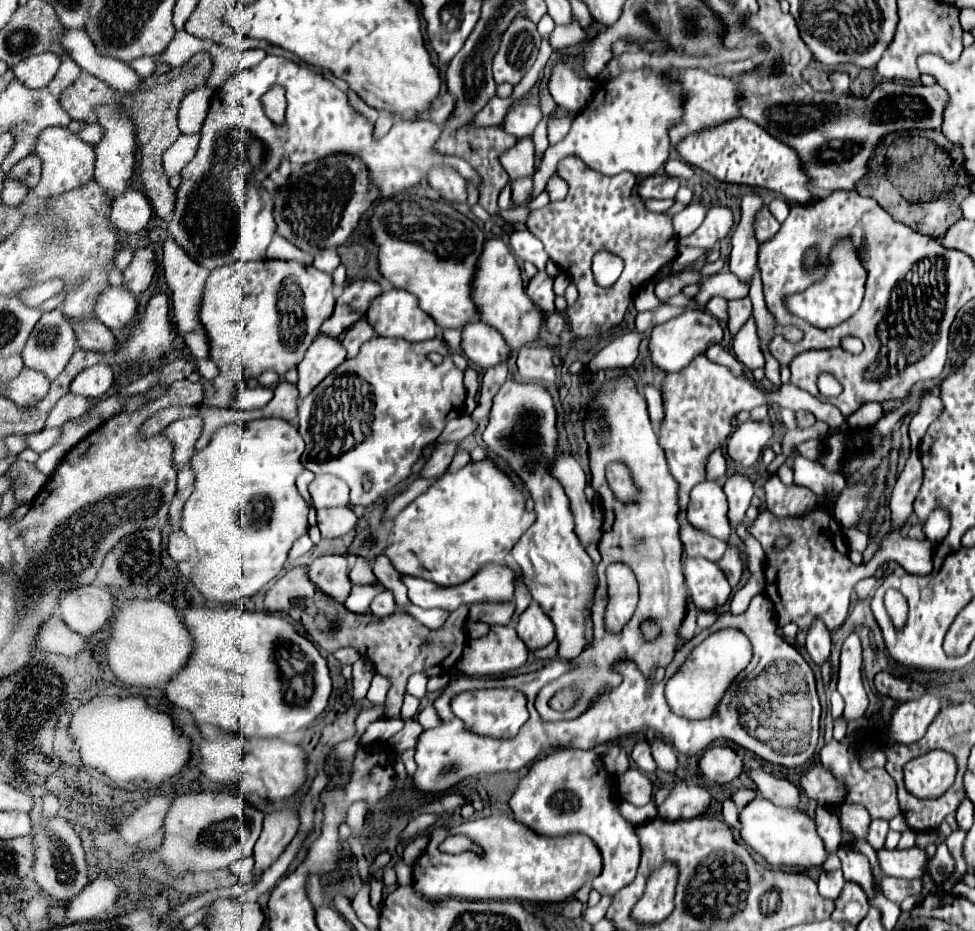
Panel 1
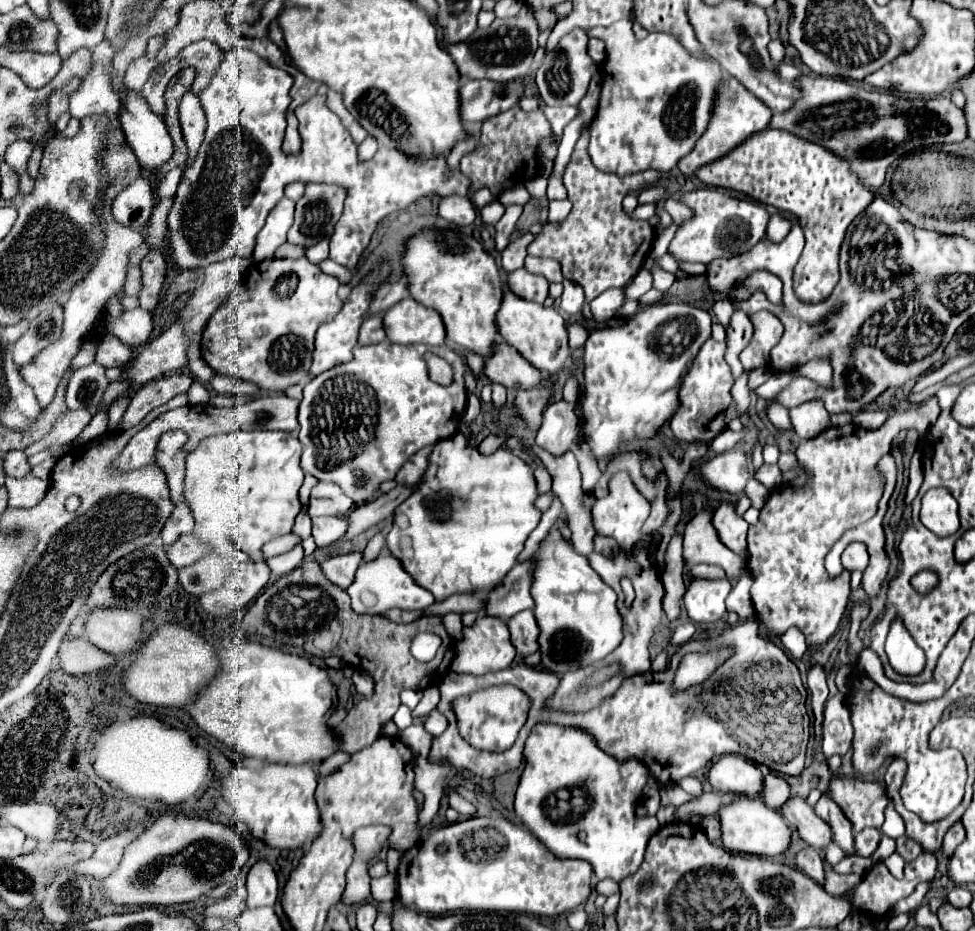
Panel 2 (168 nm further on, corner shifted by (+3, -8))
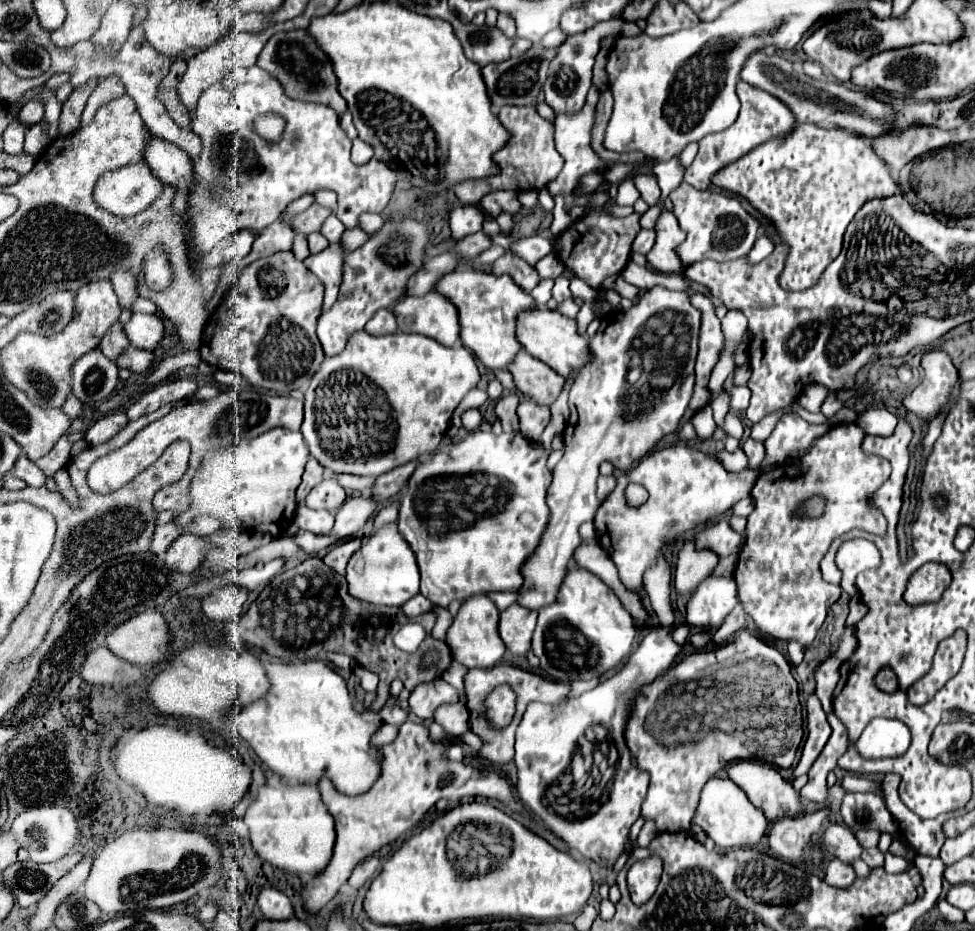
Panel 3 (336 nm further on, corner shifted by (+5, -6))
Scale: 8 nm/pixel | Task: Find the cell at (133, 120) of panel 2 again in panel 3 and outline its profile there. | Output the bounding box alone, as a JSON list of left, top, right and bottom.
[144,137,192,191]

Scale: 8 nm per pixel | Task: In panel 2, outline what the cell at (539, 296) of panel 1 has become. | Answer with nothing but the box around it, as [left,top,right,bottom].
[506,269,548,303]

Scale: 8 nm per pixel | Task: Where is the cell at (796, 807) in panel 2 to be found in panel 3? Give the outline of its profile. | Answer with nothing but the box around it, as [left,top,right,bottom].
[820,825,862,863]

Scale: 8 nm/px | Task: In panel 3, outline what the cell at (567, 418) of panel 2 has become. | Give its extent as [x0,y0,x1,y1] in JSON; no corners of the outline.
[518,401,552,441]

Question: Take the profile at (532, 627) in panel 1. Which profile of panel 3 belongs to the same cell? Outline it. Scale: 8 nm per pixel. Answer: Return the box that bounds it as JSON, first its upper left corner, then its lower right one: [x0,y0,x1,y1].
[498,603,536,655]

